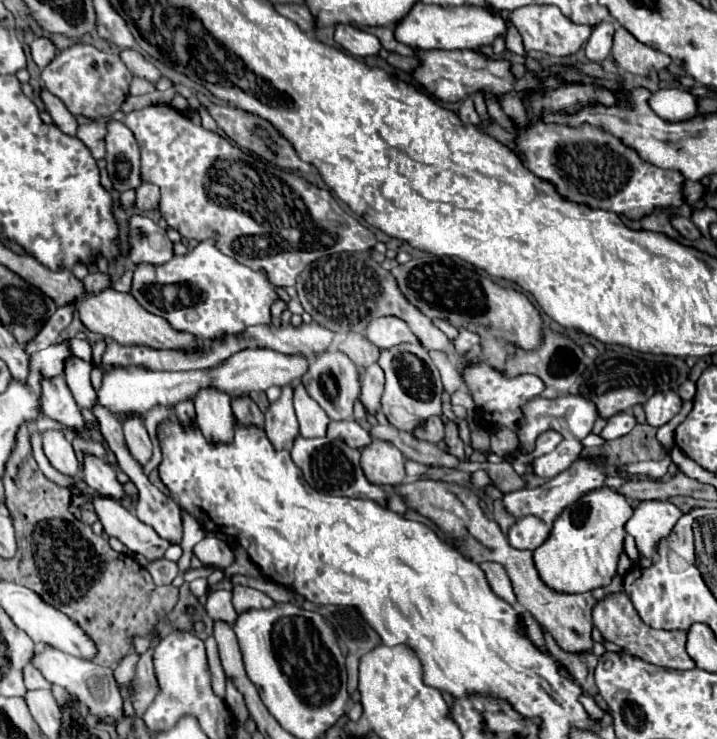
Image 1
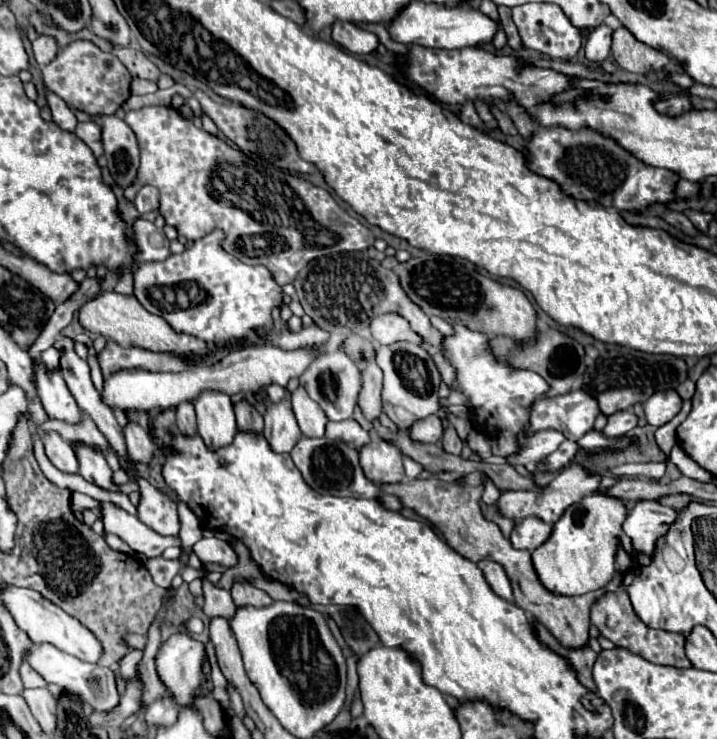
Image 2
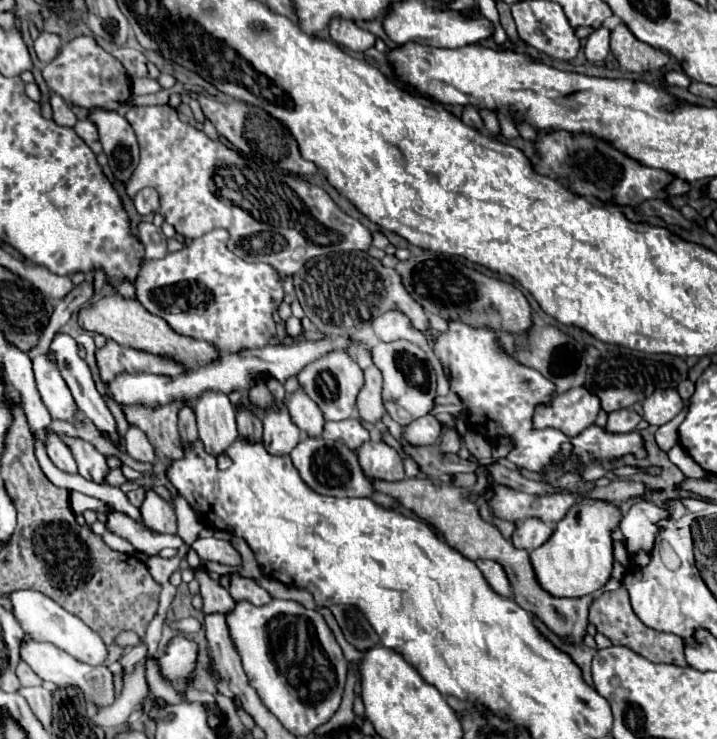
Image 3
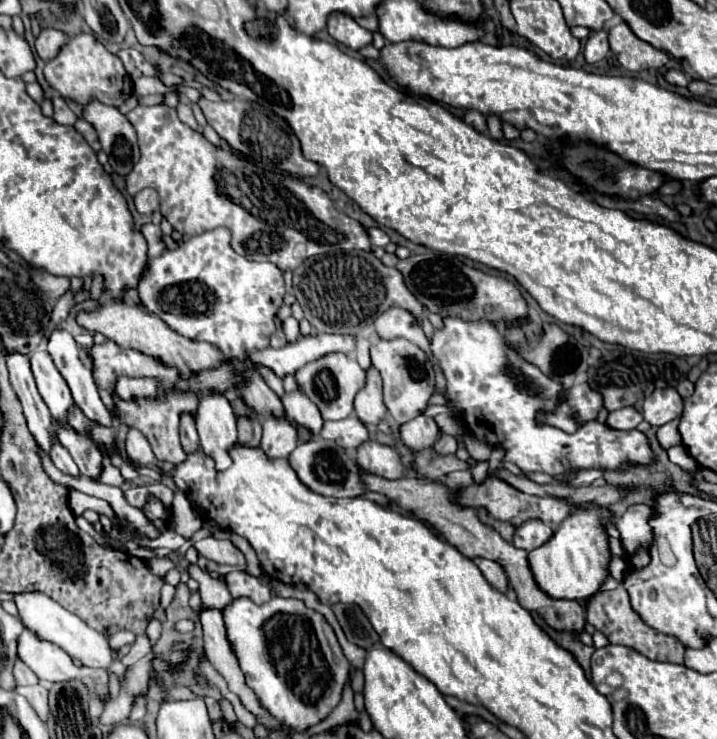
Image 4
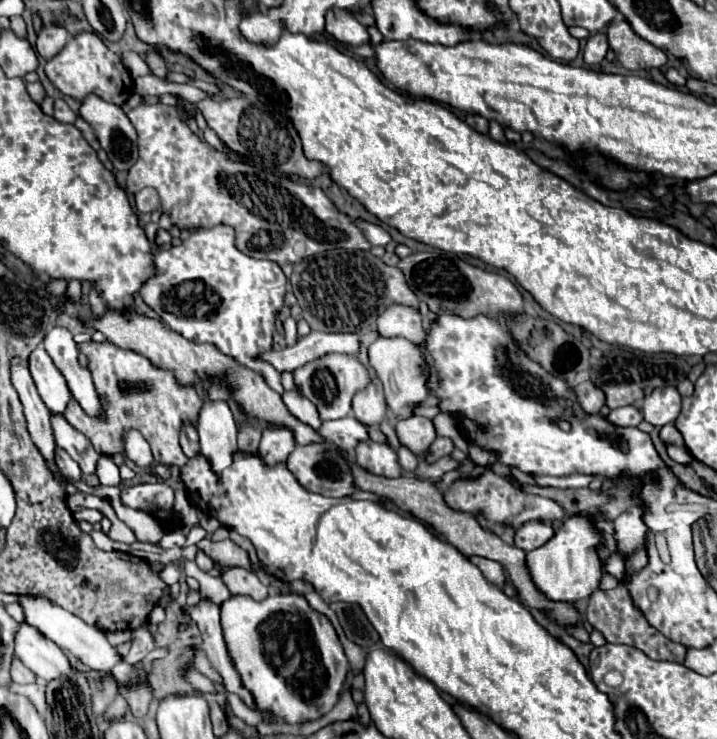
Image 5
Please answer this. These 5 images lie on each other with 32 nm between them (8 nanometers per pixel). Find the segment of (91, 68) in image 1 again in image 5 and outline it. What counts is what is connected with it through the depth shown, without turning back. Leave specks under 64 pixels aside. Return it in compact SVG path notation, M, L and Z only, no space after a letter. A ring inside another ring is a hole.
M82 32L74 36L54 58L50 58L46 64L46 76L52 80L52 84L60 92L76 100L84 100L88 94L94 92L100 98L104 98L106 102L120 106L132 94L132 76L124 68L122 58L114 54L112 50L108 50L104 42L100 40L100 36L92 32Z

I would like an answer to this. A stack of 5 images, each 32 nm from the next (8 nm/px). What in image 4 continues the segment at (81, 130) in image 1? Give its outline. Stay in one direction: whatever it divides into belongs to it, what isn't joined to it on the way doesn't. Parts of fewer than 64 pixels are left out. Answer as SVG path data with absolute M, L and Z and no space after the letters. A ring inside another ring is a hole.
M78 118L78 120L76 120L76 124L74 124L74 128L84 136L84 140L92 146L92 150L94 150L94 152L100 152L100 142L98 142L98 136L96 136L96 130L92 128L92 124L88 124L86 120Z

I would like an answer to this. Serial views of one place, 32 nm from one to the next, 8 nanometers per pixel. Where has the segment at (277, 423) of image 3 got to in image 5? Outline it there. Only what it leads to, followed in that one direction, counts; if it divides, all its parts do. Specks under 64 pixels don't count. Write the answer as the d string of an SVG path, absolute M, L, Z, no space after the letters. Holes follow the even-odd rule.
M266 426L262 428L262 442L258 448L258 456L262 456L264 464L274 466L278 462L286 462L288 454L296 448L294 434L288 428L274 428Z

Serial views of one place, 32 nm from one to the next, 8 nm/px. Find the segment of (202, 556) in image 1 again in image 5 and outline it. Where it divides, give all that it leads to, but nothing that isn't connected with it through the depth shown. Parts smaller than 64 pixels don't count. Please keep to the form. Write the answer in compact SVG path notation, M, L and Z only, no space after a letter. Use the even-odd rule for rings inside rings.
M200 540L198 548L204 550L212 560L218 560L222 566L242 566L242 568L250 568L250 558L248 552L242 550L238 544L234 544L232 540L222 540L222 542L212 542L212 540Z

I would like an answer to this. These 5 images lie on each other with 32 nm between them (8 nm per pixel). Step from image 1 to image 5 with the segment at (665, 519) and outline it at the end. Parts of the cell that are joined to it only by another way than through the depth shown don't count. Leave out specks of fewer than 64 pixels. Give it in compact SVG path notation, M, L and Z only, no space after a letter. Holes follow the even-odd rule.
M630 506L626 512L622 512L612 524L614 524L614 538L618 542L620 556L630 556L636 548L644 546L644 534L646 524L642 522L642 508Z

